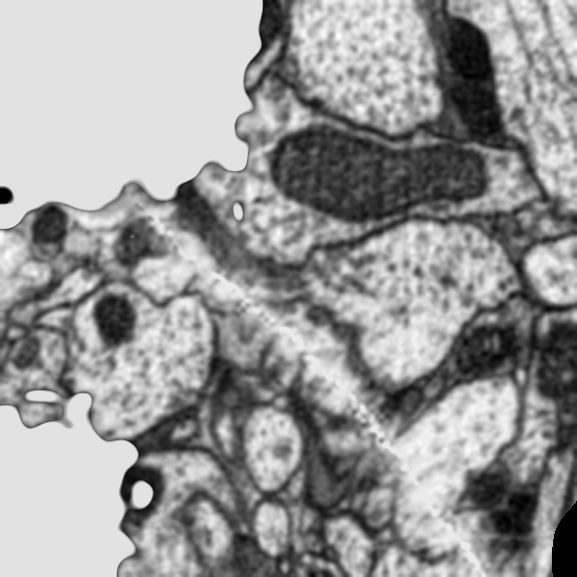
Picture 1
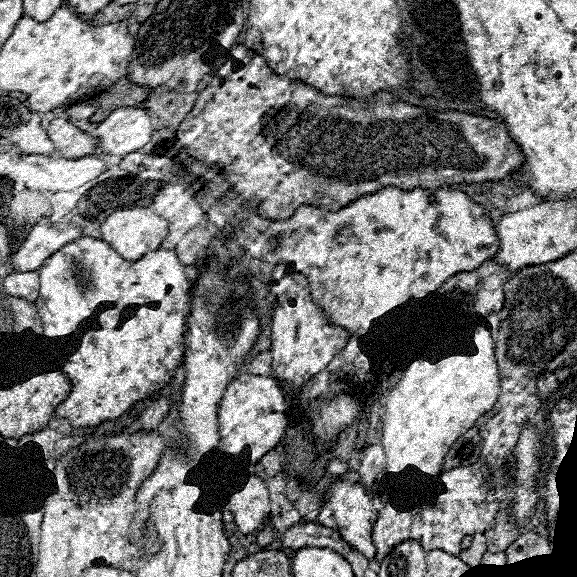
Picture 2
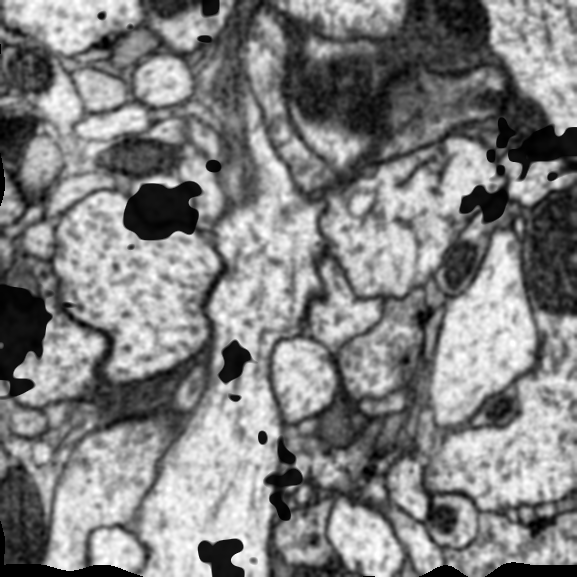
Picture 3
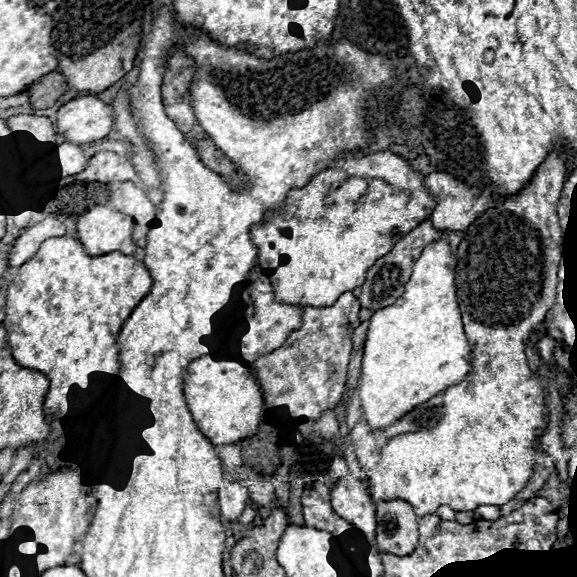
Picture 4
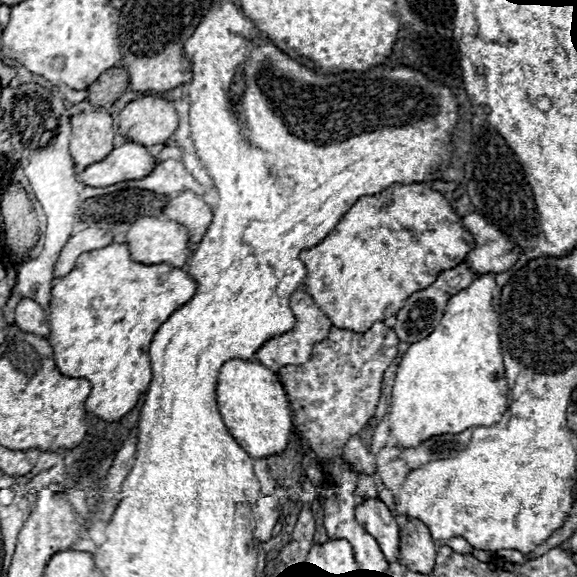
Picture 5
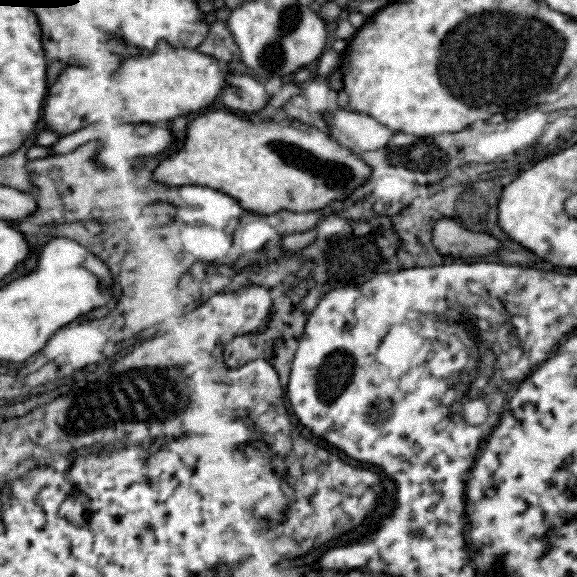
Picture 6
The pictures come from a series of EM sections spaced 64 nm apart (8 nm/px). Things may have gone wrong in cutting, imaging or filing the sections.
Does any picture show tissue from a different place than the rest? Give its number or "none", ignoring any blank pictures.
6

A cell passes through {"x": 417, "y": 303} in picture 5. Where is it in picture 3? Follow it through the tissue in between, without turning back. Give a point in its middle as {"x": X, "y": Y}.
{"x": 462, "y": 262}

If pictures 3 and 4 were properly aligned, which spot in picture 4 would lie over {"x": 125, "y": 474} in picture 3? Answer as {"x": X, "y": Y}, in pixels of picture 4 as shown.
{"x": 71, "y": 511}

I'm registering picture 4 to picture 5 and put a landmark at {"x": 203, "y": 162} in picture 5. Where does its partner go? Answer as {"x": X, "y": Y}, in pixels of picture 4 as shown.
{"x": 140, "y": 151}

